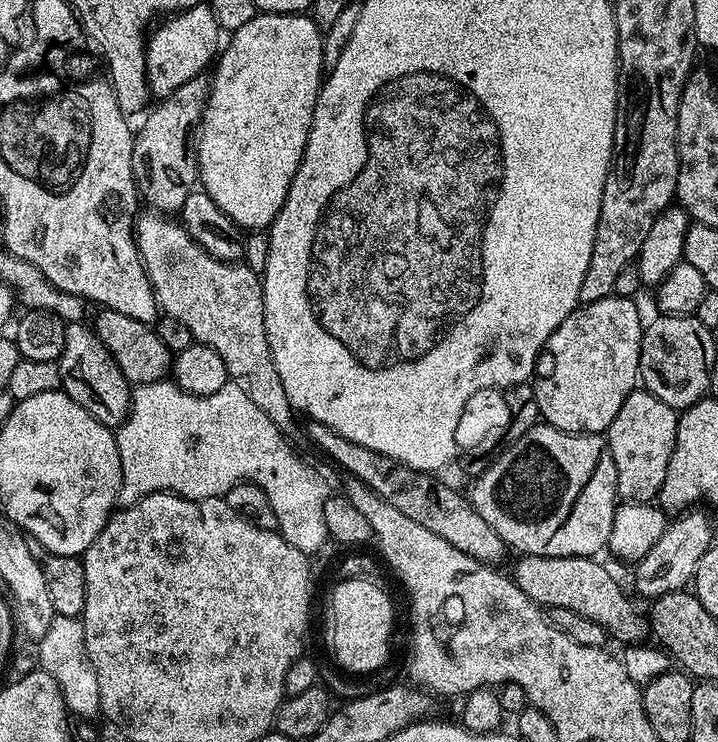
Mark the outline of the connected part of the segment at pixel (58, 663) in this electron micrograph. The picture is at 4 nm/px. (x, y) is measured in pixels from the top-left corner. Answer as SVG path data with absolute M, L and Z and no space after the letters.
M58 616L54 622L50 622L50 630L40 639L40 663L39 667L62 690L62 698L69 713L73 717L81 716L84 722L92 722L95 716L101 715L100 695L98 694L98 678L94 674L94 666L86 654L86 634L84 633L84 621L79 616Z

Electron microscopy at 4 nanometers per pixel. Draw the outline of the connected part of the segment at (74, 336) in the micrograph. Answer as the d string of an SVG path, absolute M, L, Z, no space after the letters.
M87 323L68 324L66 346L58 363L60 388L67 396L74 398L78 406L85 408L94 418L98 418L98 422L113 430L128 419L128 408L132 404L132 388L122 370L118 370L118 362L114 362L110 350L102 346L102 338L98 338Z

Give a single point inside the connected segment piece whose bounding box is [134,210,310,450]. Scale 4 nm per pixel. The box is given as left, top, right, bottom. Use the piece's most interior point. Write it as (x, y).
(222, 303)

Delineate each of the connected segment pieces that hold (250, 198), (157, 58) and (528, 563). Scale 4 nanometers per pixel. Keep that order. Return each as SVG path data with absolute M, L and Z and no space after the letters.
M260 12L246 26L239 28L237 32L231 33L232 40L223 45L218 59L215 61L216 74L210 78L208 90L208 101L204 107L204 116L200 119L198 139L196 146L196 167L198 169L199 187L209 195L210 198L223 210L232 220L233 225L244 227L244 230L264 230L276 221L276 216L282 210L286 202L286 194L290 190L290 182L302 162L302 154L306 146L308 131L312 125L312 115L316 99L320 93L320 86L325 79L326 71L323 66L322 52L323 40L322 29L313 22L311 15L295 12L294 14L274 14L273 12Z
M204 2L184 12L169 15L161 24L164 25L156 33L153 31L147 37L144 50L148 90L156 98L174 94L178 86L183 86L185 82L190 82L190 78L201 75L205 71L204 67L208 63L209 67L217 59L218 49L222 44L220 23L214 18L211 7Z
M521 555L520 561L510 569L510 575L516 581L516 585L541 606L549 609L565 608L574 610L574 614L582 614L582 618L590 618L590 622L598 622L609 637L621 640L621 645L638 644L647 641L650 636L650 625L643 615L636 613L636 608L632 605L633 597L624 593L624 588L612 577L612 572L608 568L603 568L599 564L599 559L590 556L526 556Z

